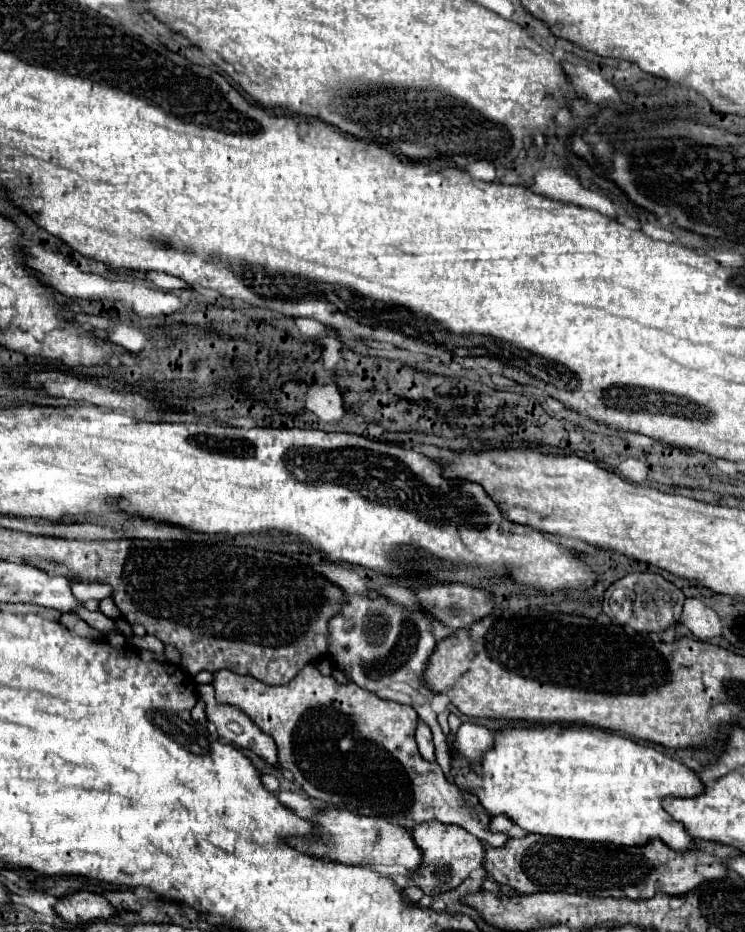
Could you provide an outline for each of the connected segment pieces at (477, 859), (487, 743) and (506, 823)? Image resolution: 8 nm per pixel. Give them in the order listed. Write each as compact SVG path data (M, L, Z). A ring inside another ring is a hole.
M432 819L412 827L412 835L414 843L422 847L422 855L426 855L426 859L422 859L422 871L410 871L410 881L426 895L446 893L456 889L470 875L470 871L482 865L484 843L478 837L470 835L468 831L462 831L462 827L450 827Z
M462 723L456 733L454 747L462 757L476 763L482 757L482 753L492 747L492 733L480 725Z
M498 815L498 817L490 819L490 831L494 831L494 833L504 833L504 831L508 831L512 827L514 827L514 823L504 815Z

